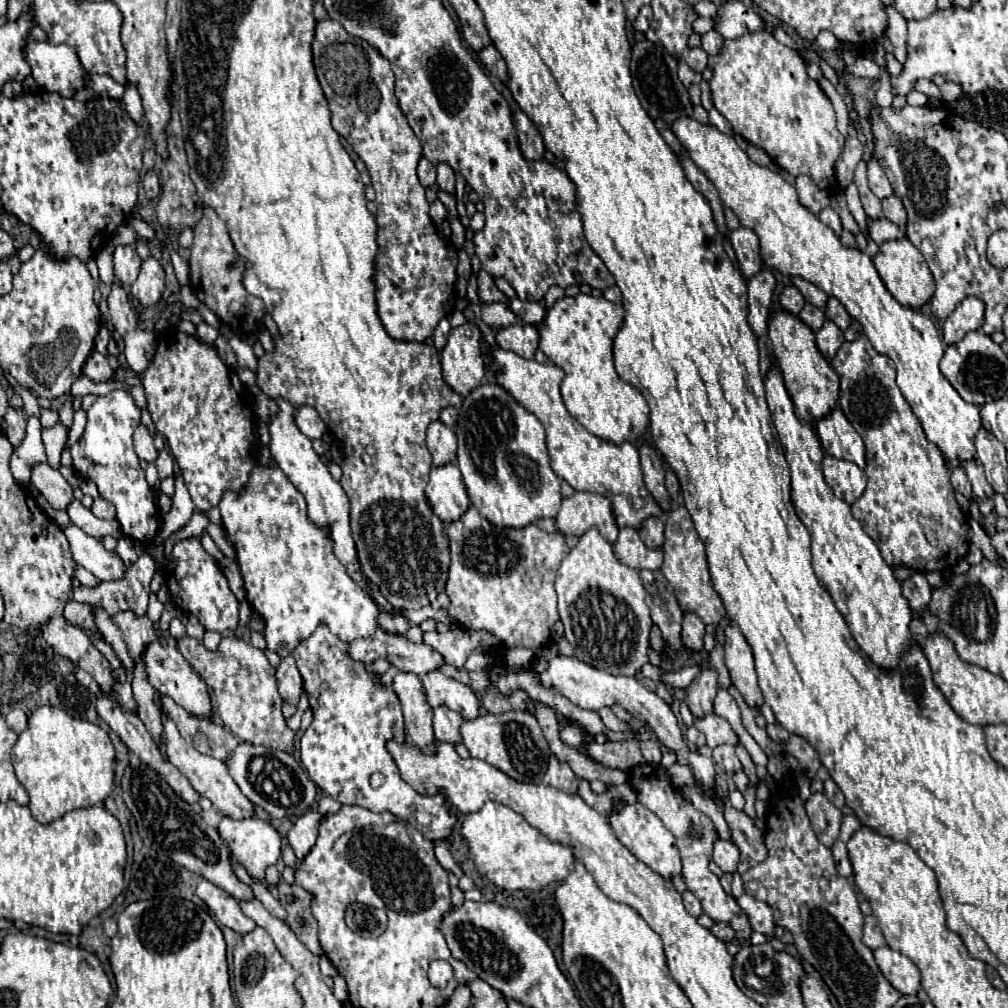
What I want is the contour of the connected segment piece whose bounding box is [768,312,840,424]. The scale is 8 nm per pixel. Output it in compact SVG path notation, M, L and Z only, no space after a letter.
M790 312L774 314L768 322L768 338L772 342L770 344L772 354L780 362L784 384L792 398L798 420L804 424L816 424L820 418L828 416L838 404L838 396L840 396L838 374L818 352L812 330L798 316L792 316Z

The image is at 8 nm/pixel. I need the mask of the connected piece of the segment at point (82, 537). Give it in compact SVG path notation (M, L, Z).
M70 524L68 528L62 528L62 532L68 536L76 564L84 566L98 580L118 580L126 574L128 568L120 560L120 556L112 550L106 550L100 540L88 536L74 524Z

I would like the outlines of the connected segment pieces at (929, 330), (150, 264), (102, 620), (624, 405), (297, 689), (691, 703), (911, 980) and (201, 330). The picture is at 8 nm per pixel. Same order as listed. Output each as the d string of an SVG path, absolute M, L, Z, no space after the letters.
M690 116L674 120L672 132L694 164L716 186L722 204L738 216L744 228L756 232L764 264L786 276L800 276L822 288L828 296L836 296L848 308L848 314L862 324L872 346L894 360L896 382L904 398L918 416L928 442L938 446L948 466L962 466L964 460L976 460L974 436L982 426L980 408L964 402L942 376L938 362L944 356L944 346L934 322L912 308L900 306L886 290L872 260L856 248L844 248L838 236L800 204L794 186L778 172L754 164L732 136L722 134L712 124L700 124Z
M152 256L142 262L142 270L138 274L138 280L130 288L132 296L140 302L142 308L154 306L164 292L164 268L160 262Z
M94 606L94 614L96 614L96 626L98 632L104 636L104 642L110 644L116 652L116 656L122 660L126 670L132 670L132 660L128 660L128 652L124 652L124 638L120 636L120 630L116 628L116 624L112 624L112 616L108 616L102 608Z
M578 294L556 300L536 326L540 334L538 348L566 372L562 380L562 398L568 412L588 432L614 444L636 442L648 426L648 404L642 392L622 380L614 370L612 342L622 328L622 320L622 306L606 298Z
M292 656L280 660L280 666L276 668L276 680L278 680L278 692L282 700L296 706L302 694L302 680L296 668L296 660L292 660Z
M702 668L686 690L686 704L694 718L704 718L712 712L714 696L718 692L718 674L714 668Z
M884 946L874 950L876 964L884 978L900 992L900 994L916 994L920 990L920 970L918 966L906 958L904 954Z
M202 322L202 324L198 324L198 338L200 340L204 340L206 344L214 344L214 340L216 340L216 336L220 334L216 328L212 328L212 326L208 326L206 322Z

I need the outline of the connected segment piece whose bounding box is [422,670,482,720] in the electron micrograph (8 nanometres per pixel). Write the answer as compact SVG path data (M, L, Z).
M428 672L424 678L424 690L428 696L428 702L432 708L446 704L448 708L452 708L454 712L460 712L464 718L476 718L482 710L480 698L476 696L476 692L468 686L462 684L454 678L448 678L440 672Z

